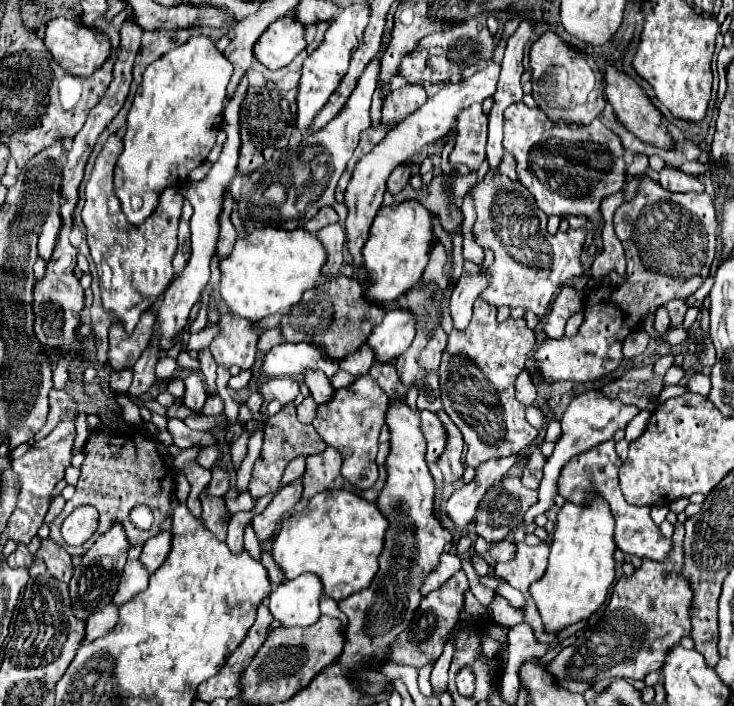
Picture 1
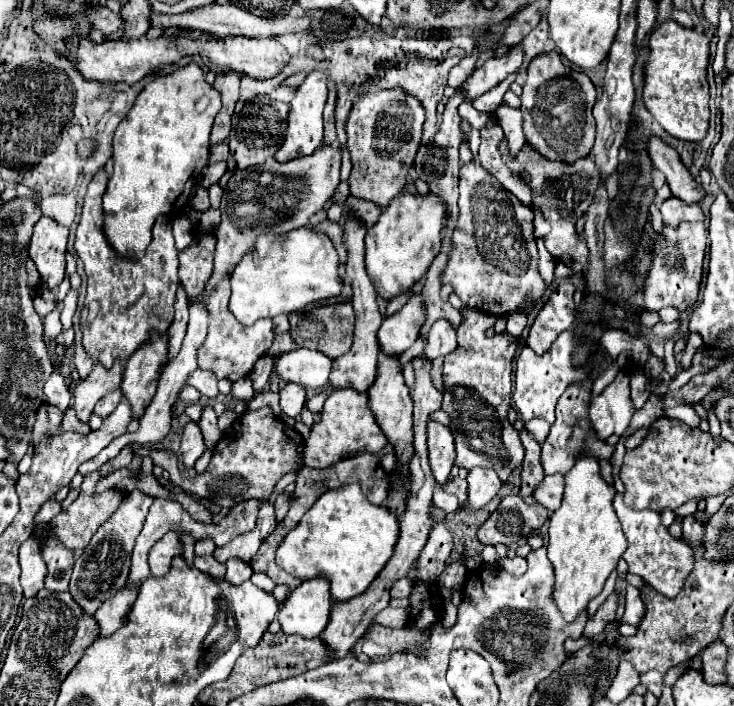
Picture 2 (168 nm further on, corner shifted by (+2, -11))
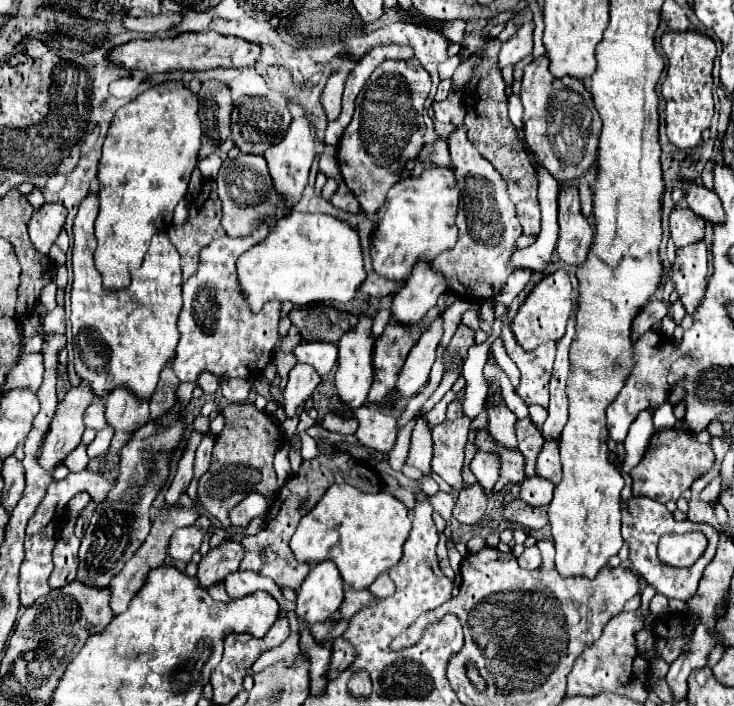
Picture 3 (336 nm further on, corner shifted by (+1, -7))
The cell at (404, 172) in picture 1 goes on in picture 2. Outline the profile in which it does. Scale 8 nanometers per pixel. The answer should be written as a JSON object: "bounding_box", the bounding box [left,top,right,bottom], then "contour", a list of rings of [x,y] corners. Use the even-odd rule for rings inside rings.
{"bounding_box":[346,88,424,208],"contour":[[[402,88],[394,90],[380,90],[380,92],[364,92],[350,112],[346,122],[348,134],[348,150],[352,154],[352,174],[350,174],[350,194],[368,202],[374,202],[380,208],[386,208],[394,196],[398,196],[406,184],[406,174],[412,168],[416,150],[422,138],[422,124],[424,124],[424,108],[418,98],[406,94]],[[364,154],[372,154],[368,162],[364,162]]]}

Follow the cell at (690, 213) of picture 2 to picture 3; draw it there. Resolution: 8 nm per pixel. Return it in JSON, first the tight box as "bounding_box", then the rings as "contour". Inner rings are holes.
{"bounding_box":[669,206,705,248],"contour":[[[675,206],[669,216],[669,230],[671,230],[671,238],[675,246],[681,248],[691,242],[703,240],[705,220],[701,220],[701,216],[697,216],[691,208]]]}

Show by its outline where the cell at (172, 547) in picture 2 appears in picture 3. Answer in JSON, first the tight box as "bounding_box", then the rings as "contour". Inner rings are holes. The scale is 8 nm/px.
{"bounding_box":[167,526,207,562],"contour":[[[185,526],[185,528],[179,528],[177,532],[173,532],[171,540],[169,540],[169,550],[167,554],[175,560],[181,560],[181,562],[189,562],[191,556],[199,550],[201,546],[201,538],[207,530],[199,530],[197,526]]]}

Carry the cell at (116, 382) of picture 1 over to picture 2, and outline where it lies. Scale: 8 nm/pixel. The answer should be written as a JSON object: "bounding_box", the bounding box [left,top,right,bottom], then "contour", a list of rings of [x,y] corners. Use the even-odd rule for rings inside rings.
{"bounding_box":[94,390,120,418],"contour":[[[114,390],[114,392],[110,392],[108,396],[104,396],[100,402],[96,402],[94,414],[102,416],[102,418],[108,418],[110,412],[112,412],[118,404],[120,404],[120,390]]]}

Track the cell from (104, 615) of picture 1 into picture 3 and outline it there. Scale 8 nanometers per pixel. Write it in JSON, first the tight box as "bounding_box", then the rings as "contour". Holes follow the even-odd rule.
{"bounding_box":[109,506,199,616],"contour":[[[179,506],[179,508],[173,508],[173,510],[169,512],[169,516],[161,514],[161,516],[153,522],[151,532],[149,532],[147,540],[143,542],[143,546],[139,548],[139,552],[125,564],[125,568],[121,570],[121,574],[117,574],[117,576],[111,580],[111,584],[109,584],[109,592],[111,592],[111,608],[113,608],[113,614],[115,614],[115,616],[127,610],[131,598],[133,598],[135,592],[141,588],[145,576],[147,576],[153,568],[165,564],[165,558],[167,558],[167,544],[169,544],[171,534],[173,534],[177,528],[181,528],[181,526],[191,526],[191,524],[195,524],[197,516],[199,516],[197,508]]]}

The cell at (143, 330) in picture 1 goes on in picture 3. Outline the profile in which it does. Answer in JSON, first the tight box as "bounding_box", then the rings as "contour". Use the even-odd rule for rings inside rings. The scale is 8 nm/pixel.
{"bounding_box":[39,384,93,468],"contour":[[[89,384],[71,388],[65,398],[57,406],[57,414],[51,422],[51,428],[45,436],[45,444],[39,456],[39,464],[43,468],[53,468],[59,460],[63,460],[79,442],[85,430],[83,414],[85,408],[93,402],[93,390]]]}

